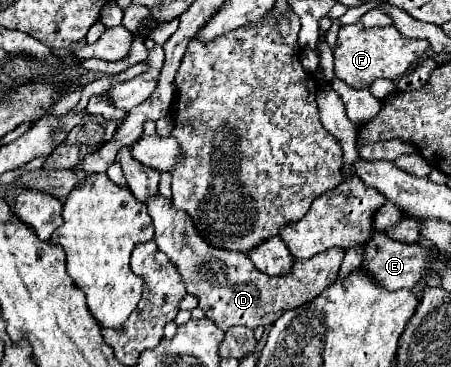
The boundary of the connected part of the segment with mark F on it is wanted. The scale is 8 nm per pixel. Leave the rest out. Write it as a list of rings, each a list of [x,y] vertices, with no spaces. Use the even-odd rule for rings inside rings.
[[[360,23],[342,25],[338,31],[338,47],[334,51],[334,73],[350,87],[370,87],[374,79],[400,79],[426,53],[430,43],[426,39],[408,39],[400,35],[394,25],[364,29]]]

